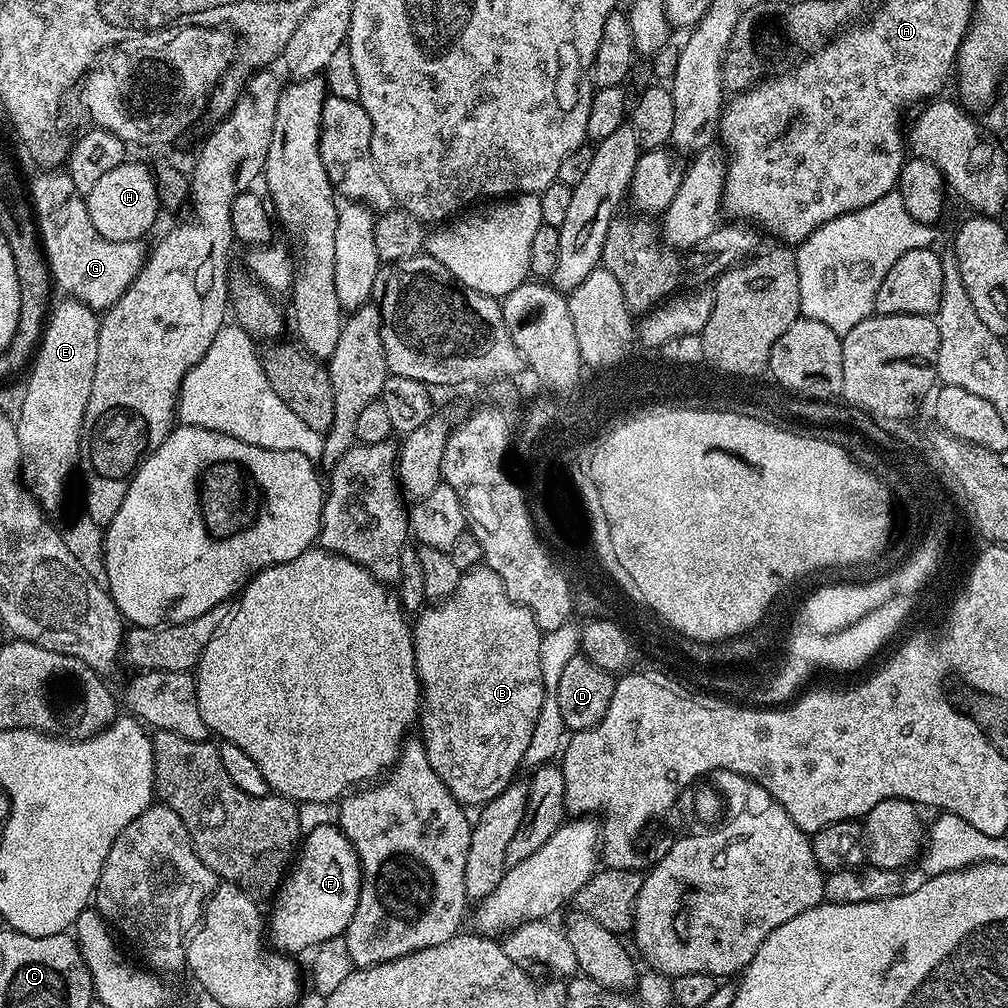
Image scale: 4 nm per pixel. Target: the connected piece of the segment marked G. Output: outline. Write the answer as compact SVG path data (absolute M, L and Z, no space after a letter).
M48 170L30 188L30 204L52 271L55 287L71 299L80 300L93 310L107 310L134 282L146 259L146 248L139 240L110 242L94 230L90 222L87 199L76 189L74 182L63 171Z

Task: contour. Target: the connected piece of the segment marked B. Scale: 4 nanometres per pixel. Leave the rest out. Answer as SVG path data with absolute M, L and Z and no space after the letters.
M476 566L461 575L458 586L450 595L443 597L431 608L425 607L423 611L415 617L414 631L412 633L412 645L416 651L416 674L420 677L420 691L422 699L418 713L419 735L424 741L426 758L442 778L442 782L454 794L454 798L465 806L483 806L489 804L495 796L502 794L509 784L513 783L515 774L524 764L526 746L530 746L530 738L534 734L534 722L538 722L538 714L544 708L544 679L542 678L542 662L540 661L540 638L541 630L536 624L536 619L532 616L529 608L524 608L510 598L510 594L504 589L502 578L494 574L494 570L487 566Z

